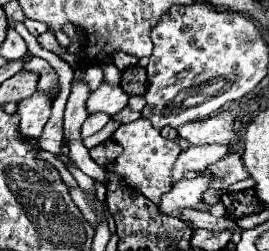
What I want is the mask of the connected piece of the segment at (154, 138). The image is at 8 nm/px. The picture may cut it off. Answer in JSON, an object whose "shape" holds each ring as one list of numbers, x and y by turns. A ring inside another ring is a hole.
{"shape":[[139,117,137,121,131,121,131,123,123,123,109,139,115,141,117,145,121,145,123,151,115,157,115,161,107,169,111,169,127,185,137,189,143,197,147,197,149,201,159,205,161,197,171,189,171,171,173,171,175,159,181,153,181,147,175,141,163,139,159,135,159,131,153,129,151,123,143,117]]}

